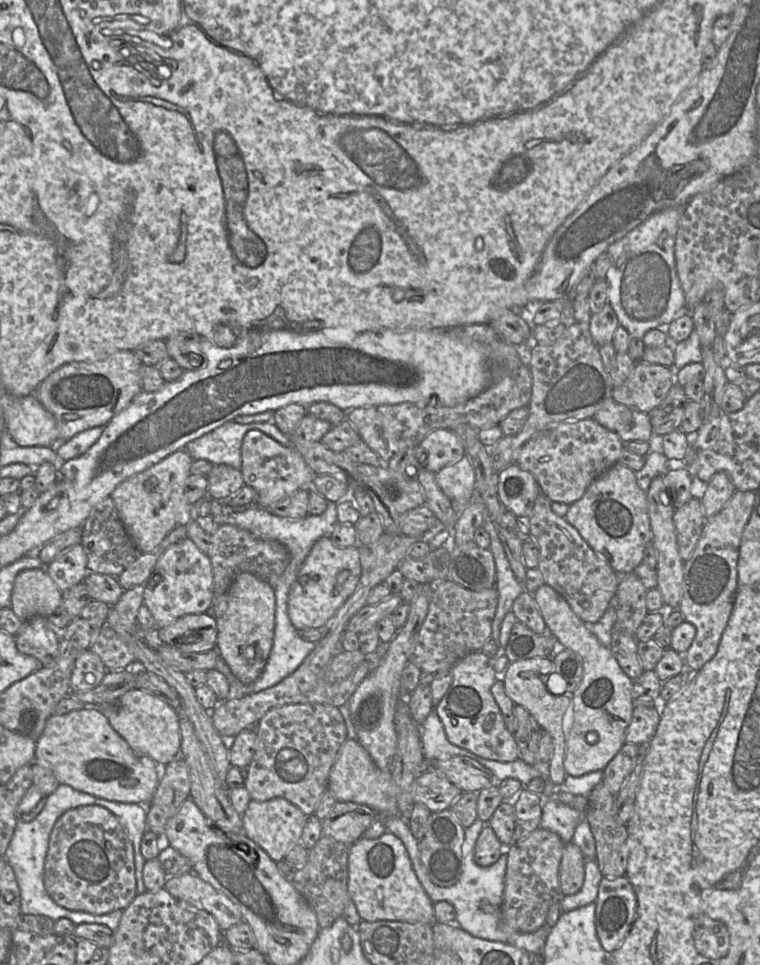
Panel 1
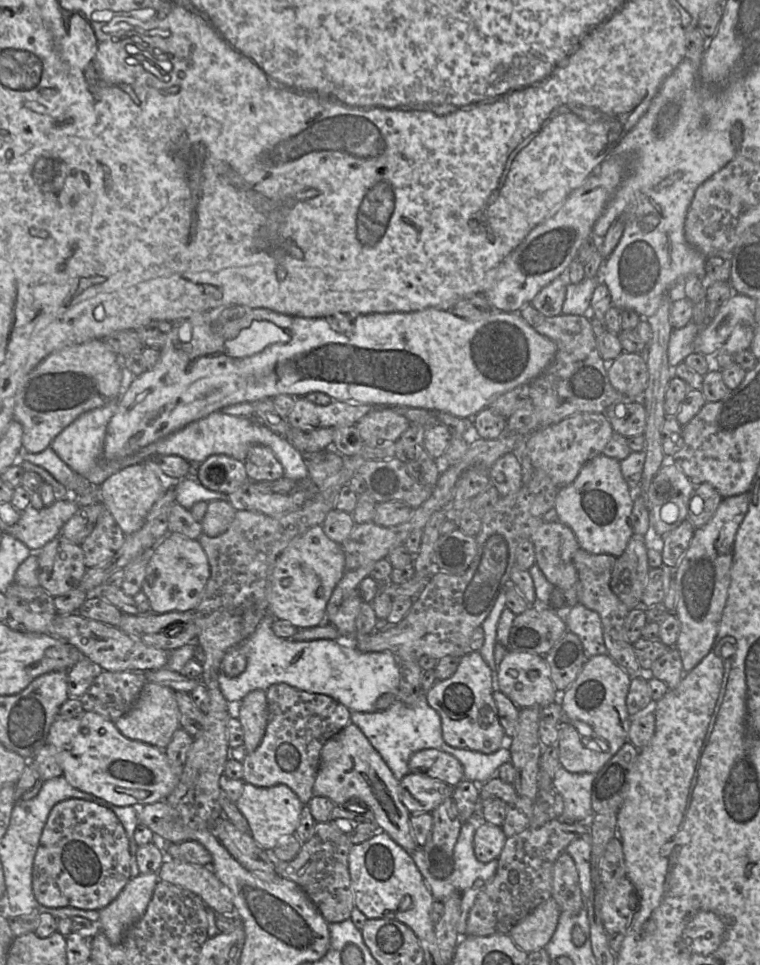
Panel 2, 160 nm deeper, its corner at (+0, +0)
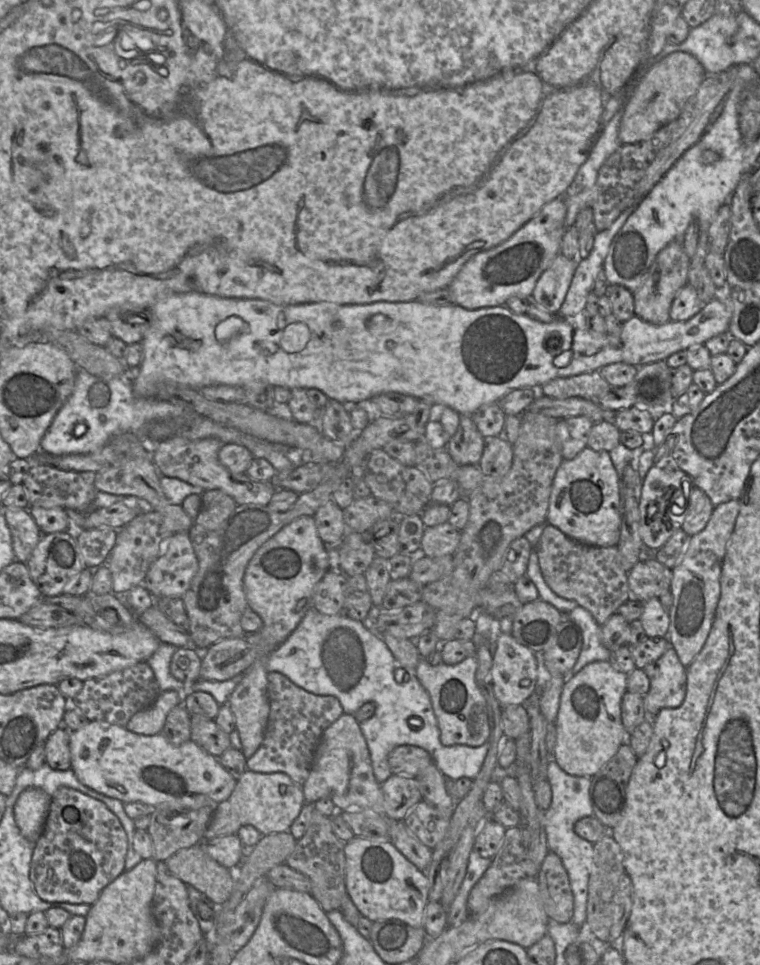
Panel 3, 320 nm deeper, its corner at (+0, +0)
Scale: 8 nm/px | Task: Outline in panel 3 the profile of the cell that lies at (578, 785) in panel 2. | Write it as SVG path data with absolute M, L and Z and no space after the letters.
M550 759L547 768L547 780L552 790L550 807L544 812L547 844L549 850L560 857L567 871L574 897L572 922L582 928L587 918L588 884L593 862L593 843L576 834L574 825L581 818L594 816L590 798L591 777L570 775L557 764L555 759Z

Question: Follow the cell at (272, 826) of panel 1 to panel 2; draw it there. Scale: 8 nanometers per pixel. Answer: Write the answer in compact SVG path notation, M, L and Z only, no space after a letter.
M244 783L243 792L235 804L249 824L249 833L266 851L272 851L280 840L296 833L304 806L297 794L284 784L257 787Z

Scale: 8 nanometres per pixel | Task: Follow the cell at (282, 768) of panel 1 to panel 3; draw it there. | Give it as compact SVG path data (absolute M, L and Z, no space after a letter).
M280 672L267 674L267 689L270 703L267 728L260 747L246 760L246 769L259 773L282 772L303 785L323 732L344 714L343 707L335 696L308 692Z

